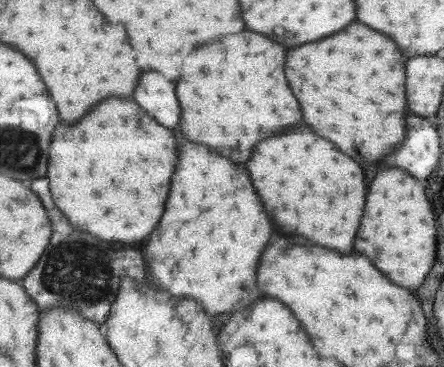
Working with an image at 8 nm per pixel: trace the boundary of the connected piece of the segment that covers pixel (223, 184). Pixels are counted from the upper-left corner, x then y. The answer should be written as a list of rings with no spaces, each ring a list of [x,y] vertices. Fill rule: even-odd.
[[[182,142],[176,170],[172,174],[170,194],[164,206],[164,214],[146,242],[146,250],[144,250],[146,272],[150,282],[156,288],[168,292],[170,296],[176,296],[178,300],[184,296],[196,300],[196,304],[200,304],[204,312],[208,312],[208,316],[234,312],[234,310],[246,308],[256,298],[260,298],[260,292],[254,280],[256,264],[270,234],[272,234],[272,226],[256,198],[256,192],[250,184],[250,178],[244,166],[234,164],[216,154],[210,154],[210,150],[204,146]],[[154,264],[158,266],[168,264],[168,266],[166,270],[160,268],[154,274]]]

